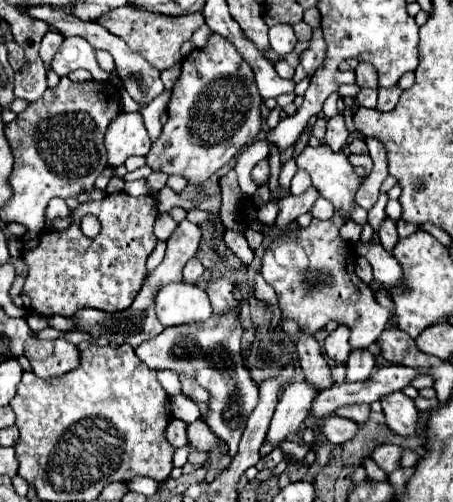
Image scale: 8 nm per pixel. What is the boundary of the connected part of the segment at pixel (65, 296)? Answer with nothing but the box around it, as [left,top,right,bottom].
[24,193,158,317]

